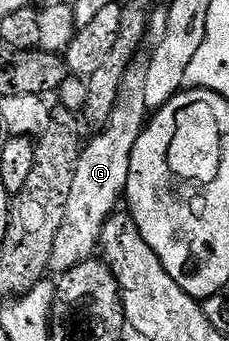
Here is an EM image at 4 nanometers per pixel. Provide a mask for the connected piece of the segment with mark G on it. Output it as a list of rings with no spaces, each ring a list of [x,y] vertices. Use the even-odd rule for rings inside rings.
[[[136,62],[128,67],[120,83],[120,93],[116,99],[114,110],[110,114],[110,122],[93,135],[96,137],[89,144],[87,141],[83,145],[70,198],[67,199],[66,216],[62,221],[61,229],[57,232],[57,238],[54,240],[51,265],[53,273],[66,273],[97,255],[104,224],[109,216],[117,211],[116,203],[119,200],[121,203],[128,187],[130,158],[146,123],[143,93],[145,78],[146,67]]]

